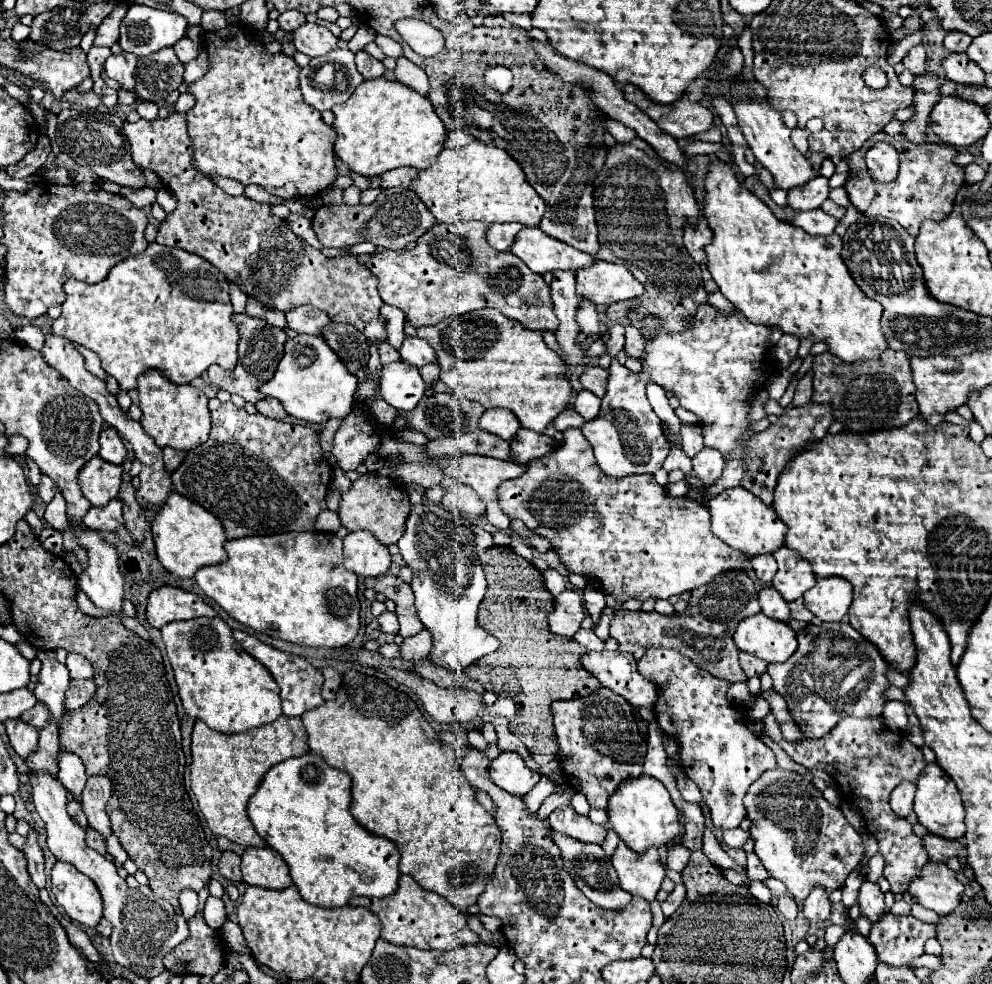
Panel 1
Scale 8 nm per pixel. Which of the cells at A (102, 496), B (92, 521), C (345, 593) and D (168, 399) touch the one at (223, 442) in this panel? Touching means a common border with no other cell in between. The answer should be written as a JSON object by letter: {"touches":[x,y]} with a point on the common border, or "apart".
{"A":"apart","B":"apart","C":{"touches":[270,534]},"D":{"touches":[208,434]}}

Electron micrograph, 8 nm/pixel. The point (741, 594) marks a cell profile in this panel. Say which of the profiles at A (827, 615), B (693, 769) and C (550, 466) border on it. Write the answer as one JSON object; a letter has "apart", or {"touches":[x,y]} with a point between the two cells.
{"A":"apart","B":{"touches":[692,662]},"C":{"touches":[714,577]}}

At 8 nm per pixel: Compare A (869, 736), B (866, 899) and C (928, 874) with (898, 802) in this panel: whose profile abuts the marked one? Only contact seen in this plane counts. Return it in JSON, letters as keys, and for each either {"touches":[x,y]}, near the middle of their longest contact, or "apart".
{"A":{"touches":[889,796]},"B":"apart","C":"apart"}

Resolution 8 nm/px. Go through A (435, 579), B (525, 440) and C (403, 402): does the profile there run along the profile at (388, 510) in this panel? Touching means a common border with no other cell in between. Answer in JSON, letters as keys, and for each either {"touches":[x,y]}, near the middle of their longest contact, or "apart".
{"A":{"touches":[405,524]},"B":"apart","C":"apart"}

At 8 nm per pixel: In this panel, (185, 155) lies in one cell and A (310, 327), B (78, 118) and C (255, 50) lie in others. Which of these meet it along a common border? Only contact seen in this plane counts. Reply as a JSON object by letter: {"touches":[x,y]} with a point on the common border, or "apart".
{"A":{"touches":[311,306]},"B":{"touches":[129,147]},"C":{"touches":[192,148]}}

